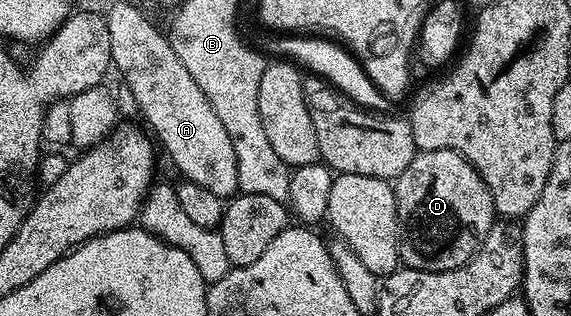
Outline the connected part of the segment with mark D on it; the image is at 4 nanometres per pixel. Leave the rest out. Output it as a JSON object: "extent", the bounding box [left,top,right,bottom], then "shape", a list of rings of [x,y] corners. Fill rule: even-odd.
{"extent":[393,149,497,273],"shape":[[[442,149],[441,151],[416,152],[415,157],[409,163],[409,167],[405,167],[405,171],[401,171],[401,175],[394,178],[393,188],[395,190],[397,219],[399,220],[399,260],[408,269],[420,269],[426,273],[432,273],[433,271],[453,271],[453,267],[461,267],[478,251],[479,244],[487,238],[487,233],[490,231],[492,225],[496,224],[497,214],[489,187],[481,179],[479,172],[457,151]]]}

